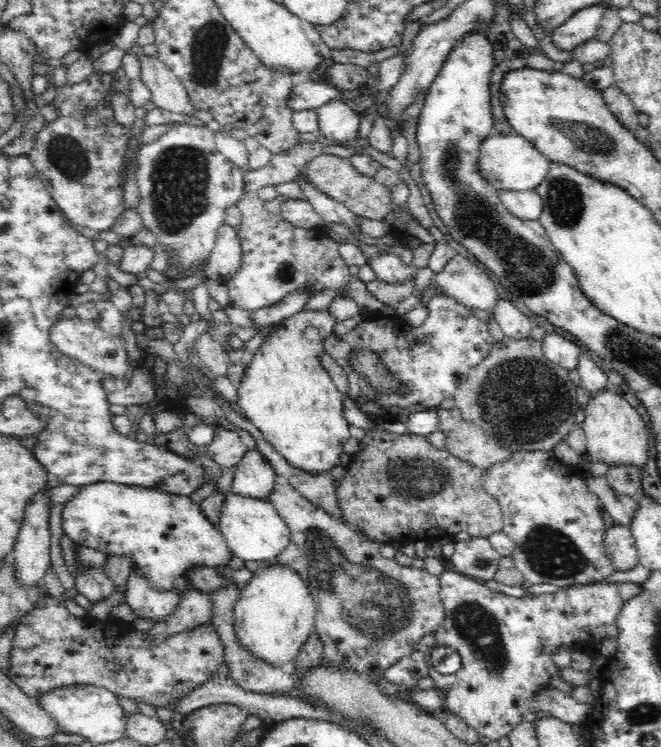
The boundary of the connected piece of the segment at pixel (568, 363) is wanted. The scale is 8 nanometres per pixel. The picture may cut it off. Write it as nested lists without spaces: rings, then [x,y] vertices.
[[[547,332],[541,343],[544,356],[551,363],[557,364],[567,371],[577,369],[581,345],[555,332]]]

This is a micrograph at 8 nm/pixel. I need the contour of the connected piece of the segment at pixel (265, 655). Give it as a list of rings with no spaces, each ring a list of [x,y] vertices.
[[[274,560],[252,573],[234,609],[234,630],[244,650],[280,669],[288,669],[315,628],[317,604],[296,572]]]

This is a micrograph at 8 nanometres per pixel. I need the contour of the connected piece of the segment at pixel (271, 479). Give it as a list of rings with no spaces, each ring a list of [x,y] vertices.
[[[257,449],[246,452],[233,478],[231,492],[250,498],[267,500],[275,486],[276,472],[268,459]]]

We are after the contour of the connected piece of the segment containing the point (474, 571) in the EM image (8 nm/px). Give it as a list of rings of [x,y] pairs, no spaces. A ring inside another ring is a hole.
[[[486,537],[454,541],[456,551],[448,558],[454,570],[480,581],[492,580],[503,557],[492,547]]]

